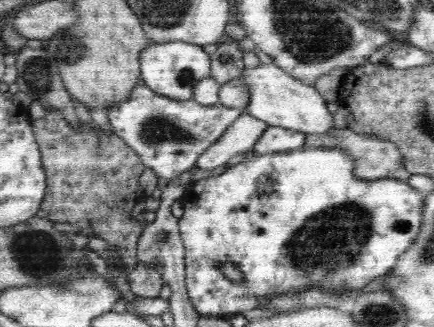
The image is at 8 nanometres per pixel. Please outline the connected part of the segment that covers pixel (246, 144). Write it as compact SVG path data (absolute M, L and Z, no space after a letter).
M242 111L240 117L232 120L225 132L200 155L195 167L211 171L220 165L227 165L238 153L252 149L258 138L268 129L269 123L256 119L248 111Z

